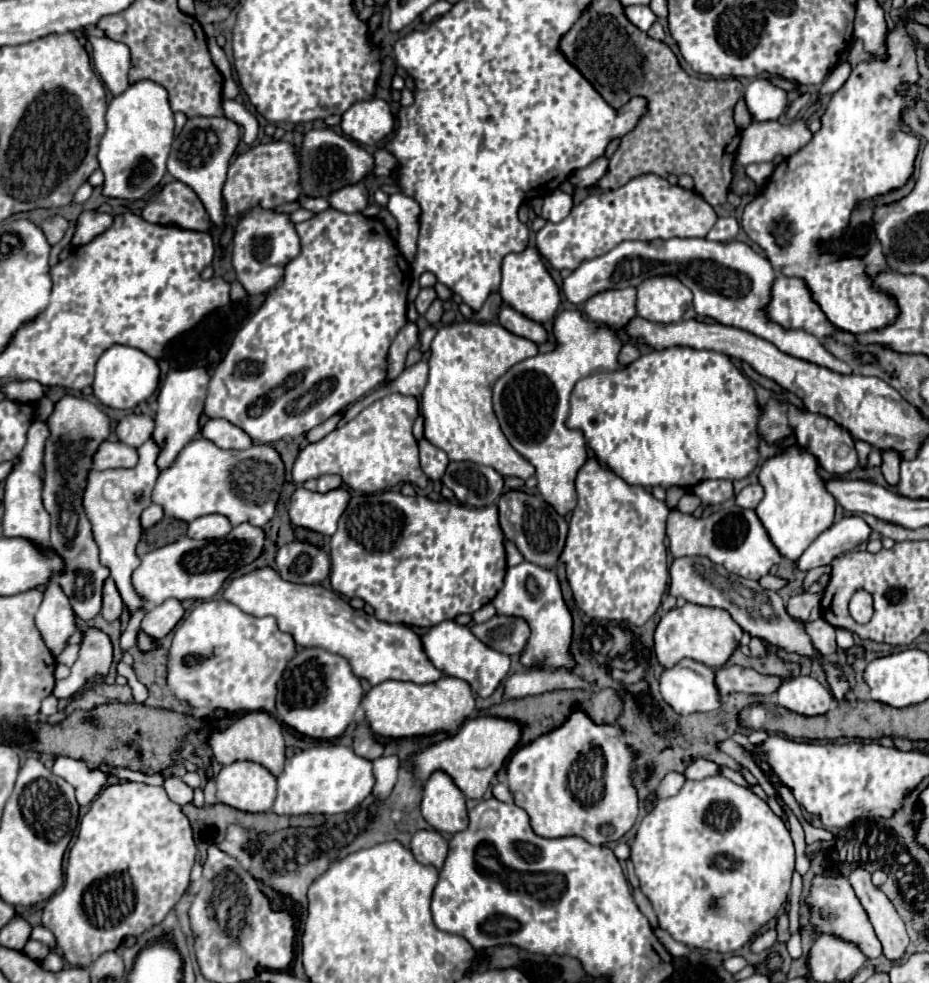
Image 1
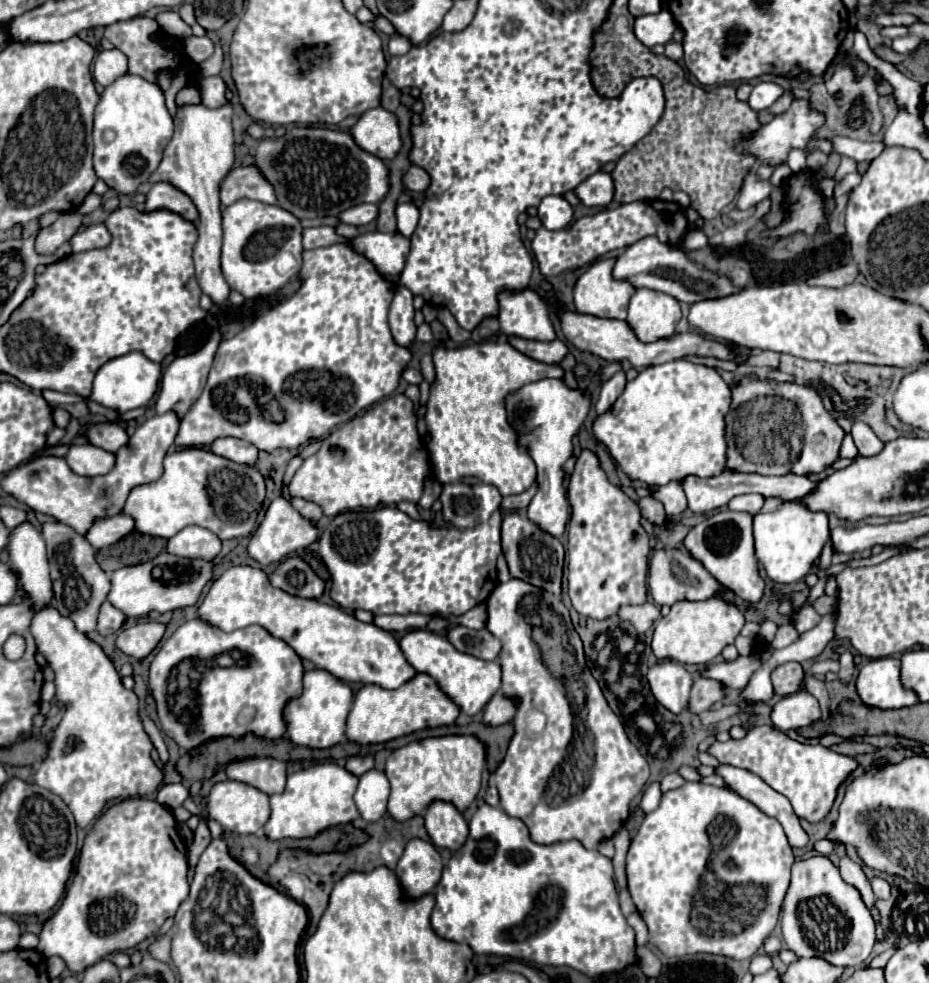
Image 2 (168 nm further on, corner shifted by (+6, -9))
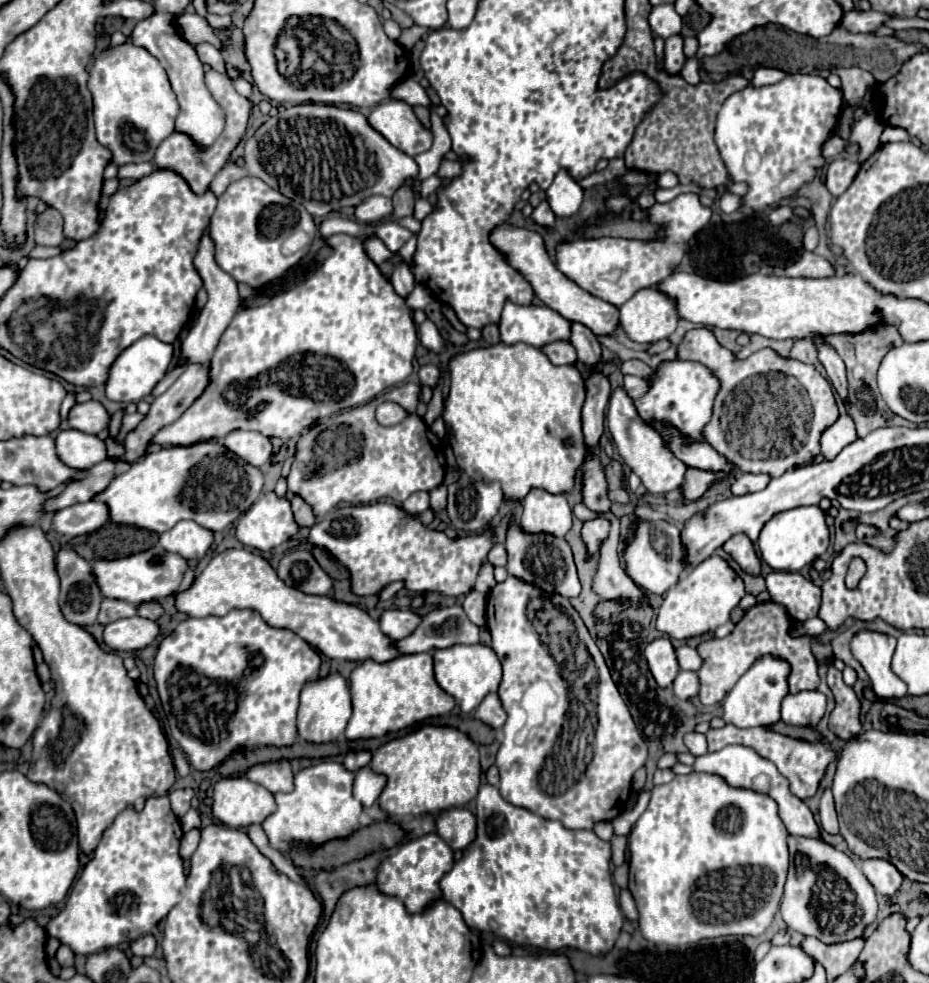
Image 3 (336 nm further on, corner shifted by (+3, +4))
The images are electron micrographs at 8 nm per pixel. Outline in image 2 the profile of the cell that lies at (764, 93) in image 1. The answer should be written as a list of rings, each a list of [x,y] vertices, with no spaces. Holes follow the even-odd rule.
[[[758,82],[752,88],[752,94],[748,98],[748,104],[752,106],[752,110],[764,110],[768,106],[772,106],[780,96],[784,94],[782,86],[776,82]]]

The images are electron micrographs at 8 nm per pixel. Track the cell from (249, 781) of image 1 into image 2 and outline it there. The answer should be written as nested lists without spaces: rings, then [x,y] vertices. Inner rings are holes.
[[[224,780],[212,786],[206,810],[210,818],[214,818],[222,828],[234,832],[234,834],[254,834],[258,832],[270,818],[270,806],[268,806],[268,794],[262,790],[256,790],[254,786],[248,786],[244,782],[236,780]]]

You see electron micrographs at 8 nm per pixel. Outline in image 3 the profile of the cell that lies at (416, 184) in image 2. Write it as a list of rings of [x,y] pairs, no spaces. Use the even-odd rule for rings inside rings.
[[[443,161],[441,163],[441,169],[439,169],[439,177],[443,177],[443,179],[447,179],[447,181],[451,181],[451,179],[455,179],[455,177],[459,177],[459,173],[463,173],[463,165],[459,163],[459,161]]]

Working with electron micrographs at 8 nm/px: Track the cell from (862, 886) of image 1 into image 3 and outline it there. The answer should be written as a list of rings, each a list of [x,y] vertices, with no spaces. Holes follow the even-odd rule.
[[[825,789],[823,795],[821,795],[819,815],[821,815],[821,827],[823,827],[823,831],[827,831],[827,833],[839,833],[837,813],[835,813],[835,803],[833,803],[831,789]]]

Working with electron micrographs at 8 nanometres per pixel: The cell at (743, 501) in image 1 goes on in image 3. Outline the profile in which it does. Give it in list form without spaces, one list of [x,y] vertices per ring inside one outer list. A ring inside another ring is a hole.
[[[751,473],[737,475],[733,485],[731,485],[731,491],[733,491],[733,495],[745,495],[745,493],[761,491],[767,487],[769,481],[771,481],[769,475],[751,475]]]

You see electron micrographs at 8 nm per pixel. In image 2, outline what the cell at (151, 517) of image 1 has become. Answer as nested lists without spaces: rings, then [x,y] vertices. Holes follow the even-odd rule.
[[[126,514],[114,516],[114,518],[104,518],[104,520],[96,520],[94,526],[90,528],[90,532],[86,534],[86,540],[96,548],[104,548],[110,546],[118,540],[122,540],[126,534],[134,532],[136,526],[132,522],[132,518],[128,518]]]

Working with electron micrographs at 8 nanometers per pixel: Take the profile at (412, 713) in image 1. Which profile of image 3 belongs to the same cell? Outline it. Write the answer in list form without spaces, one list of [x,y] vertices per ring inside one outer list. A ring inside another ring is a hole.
[[[431,653],[397,655],[385,663],[361,661],[349,677],[349,691],[353,701],[353,715],[345,729],[349,741],[383,737],[385,733],[401,731],[429,717],[441,717],[455,707],[455,699],[439,689],[433,677]]]

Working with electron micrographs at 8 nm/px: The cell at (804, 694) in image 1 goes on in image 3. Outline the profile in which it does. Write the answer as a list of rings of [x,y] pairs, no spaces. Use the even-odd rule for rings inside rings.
[[[801,691],[787,695],[781,705],[781,721],[797,727],[817,727],[825,715],[827,699],[819,691]]]

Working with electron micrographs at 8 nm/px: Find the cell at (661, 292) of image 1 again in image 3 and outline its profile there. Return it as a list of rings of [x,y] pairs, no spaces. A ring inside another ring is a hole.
[[[655,287],[637,291],[619,307],[619,323],[627,337],[637,343],[667,339],[677,327],[675,303]]]

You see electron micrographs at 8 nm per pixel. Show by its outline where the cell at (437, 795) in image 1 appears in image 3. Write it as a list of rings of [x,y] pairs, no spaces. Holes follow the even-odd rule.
[[[461,807],[443,811],[437,817],[437,833],[451,849],[463,851],[475,839],[475,815]]]

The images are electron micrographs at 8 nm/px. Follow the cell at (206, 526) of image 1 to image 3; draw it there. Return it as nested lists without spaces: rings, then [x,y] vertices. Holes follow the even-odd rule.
[[[179,521],[159,537],[159,545],[187,561],[199,561],[213,543],[213,533],[195,521]]]

